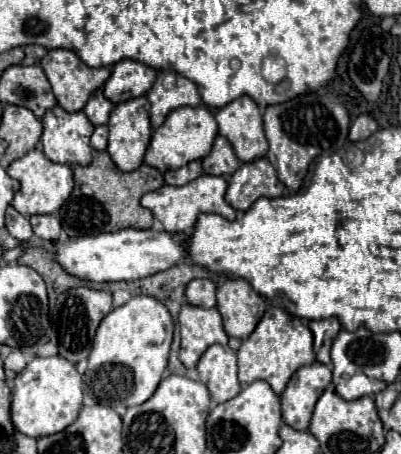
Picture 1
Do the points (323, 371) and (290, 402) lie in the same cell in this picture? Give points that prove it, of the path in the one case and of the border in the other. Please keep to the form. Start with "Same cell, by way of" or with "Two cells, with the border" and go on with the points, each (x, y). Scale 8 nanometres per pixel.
Same cell, by way of (301, 382)

